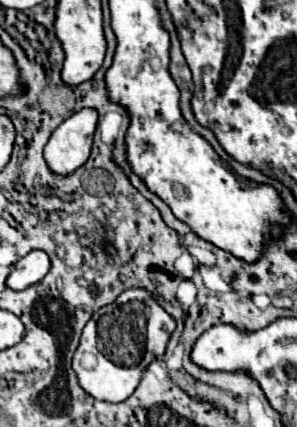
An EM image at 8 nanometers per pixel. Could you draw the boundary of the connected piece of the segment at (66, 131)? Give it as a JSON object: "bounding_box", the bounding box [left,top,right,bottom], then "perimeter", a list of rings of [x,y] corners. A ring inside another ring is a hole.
{"bounding_box":[44,107,98,175],"perimeter":[[[88,107],[76,111],[54,129],[44,147],[44,159],[54,173],[68,175],[88,161],[96,123],[98,111]]]}

